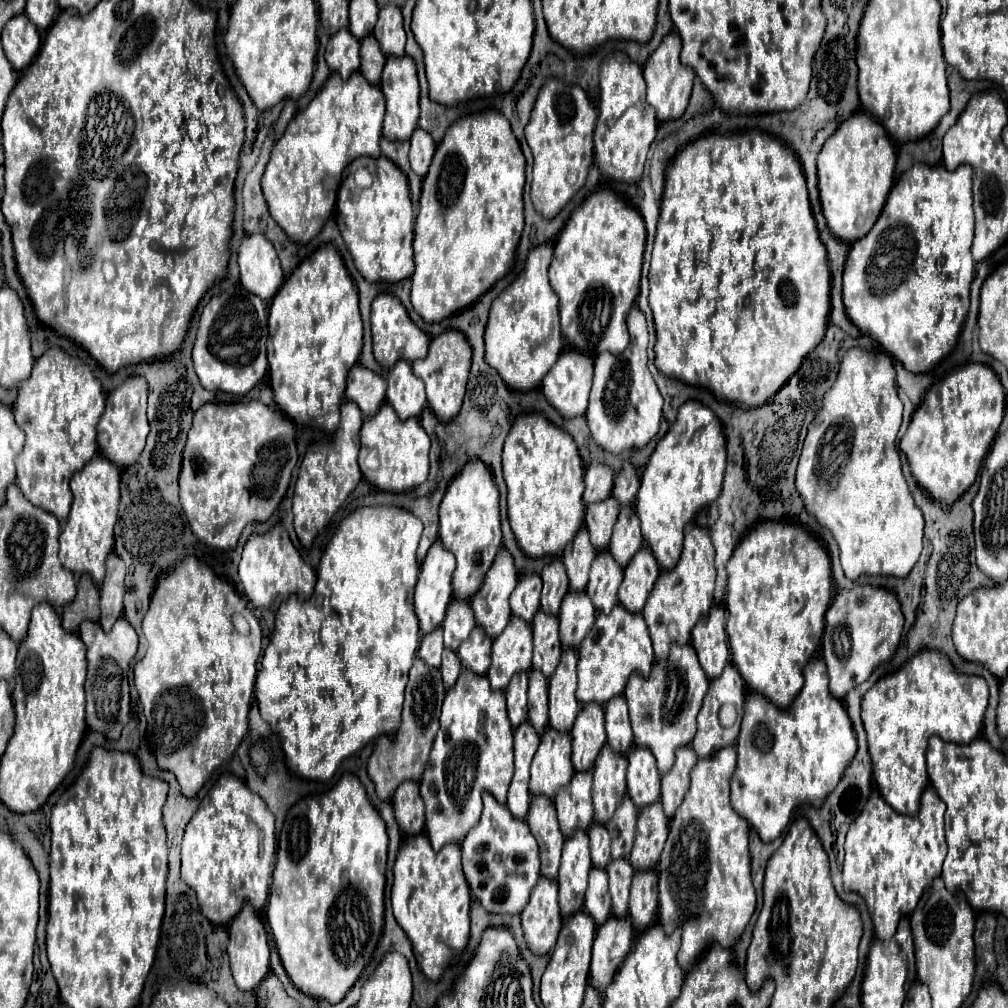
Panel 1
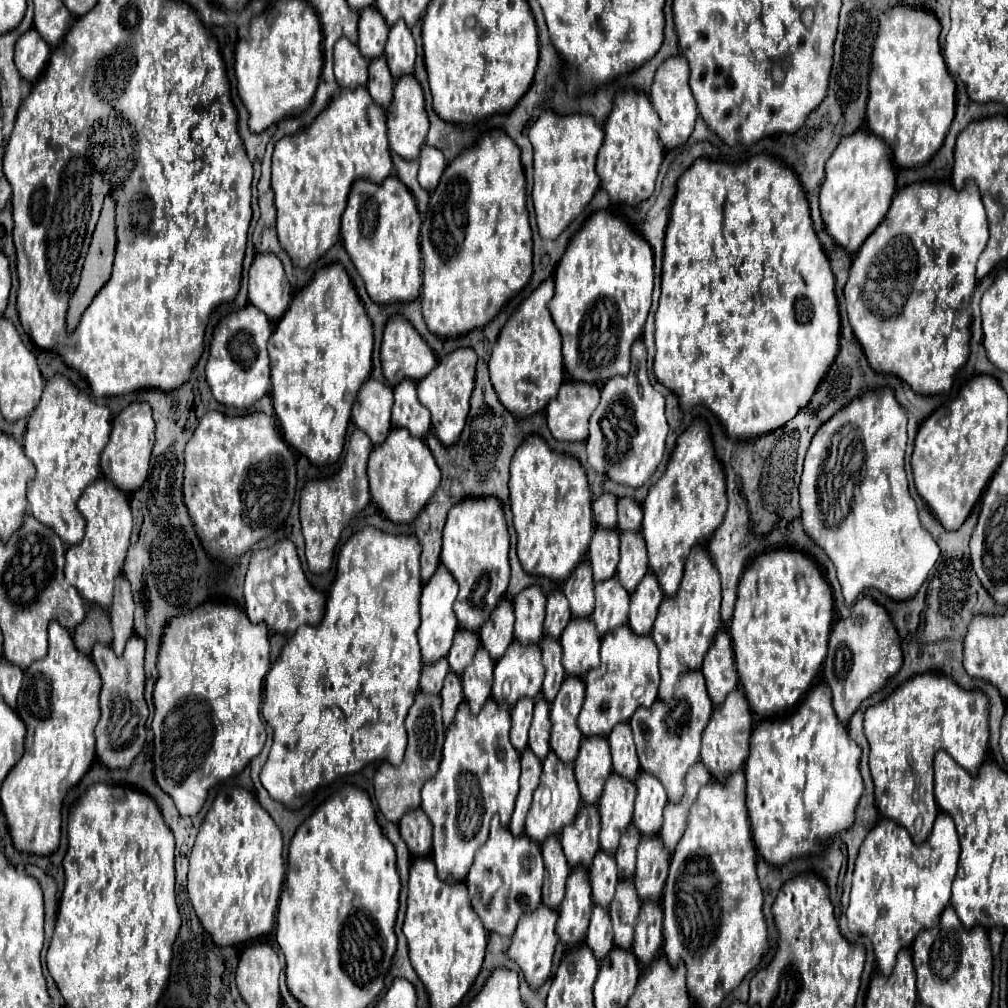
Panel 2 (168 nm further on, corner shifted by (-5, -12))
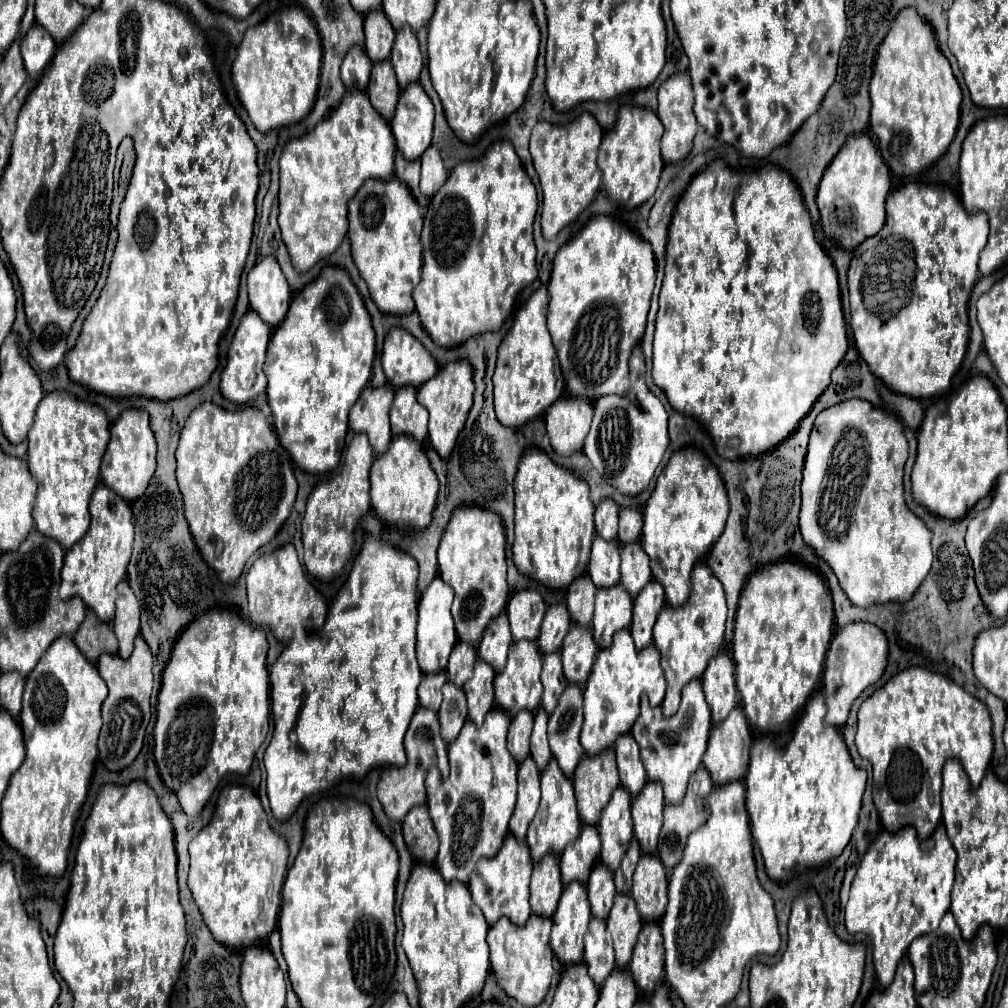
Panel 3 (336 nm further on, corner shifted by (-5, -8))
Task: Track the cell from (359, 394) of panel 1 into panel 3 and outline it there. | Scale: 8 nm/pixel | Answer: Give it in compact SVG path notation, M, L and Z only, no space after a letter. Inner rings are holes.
M389 384L383 388L367 386L349 414L349 428L355 432L365 432L377 454L383 454L391 442L389 408L393 396L395 388Z

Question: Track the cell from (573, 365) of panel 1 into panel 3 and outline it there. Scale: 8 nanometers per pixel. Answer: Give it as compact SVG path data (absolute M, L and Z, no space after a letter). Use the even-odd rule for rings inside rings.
M579 396L559 398L547 408L545 422L551 446L557 454L569 456L583 448L593 418L593 404Z

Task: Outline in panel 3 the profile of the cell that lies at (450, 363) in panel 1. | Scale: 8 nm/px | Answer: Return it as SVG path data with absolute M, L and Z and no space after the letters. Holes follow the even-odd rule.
M467 360L445 364L437 372L437 376L433 376L431 380L427 380L417 388L417 400L429 410L429 442L445 460L449 458L453 444L457 442L457 436L467 420L467 412L471 410L473 404L473 392L475 392L473 368L469 368Z

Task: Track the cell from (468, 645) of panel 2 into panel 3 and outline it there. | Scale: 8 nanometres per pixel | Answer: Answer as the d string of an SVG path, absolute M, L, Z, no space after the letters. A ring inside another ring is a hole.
M457 642L451 656L449 656L449 664L447 664L447 676L449 682L455 686L463 686L465 680L469 680L471 672L473 672L473 664L477 660L477 648L475 644L469 642Z

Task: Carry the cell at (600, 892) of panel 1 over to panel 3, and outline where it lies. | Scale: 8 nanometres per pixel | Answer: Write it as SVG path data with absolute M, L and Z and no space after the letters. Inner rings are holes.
M593 916L589 922L587 934L585 934L585 964L589 966L589 974L601 986L609 972L615 968L615 954L613 954L613 944L609 940L607 924L605 920Z

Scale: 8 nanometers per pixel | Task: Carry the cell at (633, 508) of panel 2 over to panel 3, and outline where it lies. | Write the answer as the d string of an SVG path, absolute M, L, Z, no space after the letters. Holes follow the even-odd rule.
M623 508L619 512L619 536L617 536L617 540L621 544L639 540L641 528L643 528L643 514L637 508Z

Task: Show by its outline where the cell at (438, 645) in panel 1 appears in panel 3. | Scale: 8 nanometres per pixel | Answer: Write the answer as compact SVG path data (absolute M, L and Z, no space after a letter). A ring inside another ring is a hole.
M445 672L425 674L419 684L419 706L437 712L441 706L441 688L445 682L447 682Z

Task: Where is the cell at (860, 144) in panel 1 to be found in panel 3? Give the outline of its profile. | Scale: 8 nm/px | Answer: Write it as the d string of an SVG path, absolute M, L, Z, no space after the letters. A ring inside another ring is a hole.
M867 134L849 136L823 174L817 192L821 224L835 244L855 250L861 240L877 234L885 222L885 200L891 190L891 174L873 140Z

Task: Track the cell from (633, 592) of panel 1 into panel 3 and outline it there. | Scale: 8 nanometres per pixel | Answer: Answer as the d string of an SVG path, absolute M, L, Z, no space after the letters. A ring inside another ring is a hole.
M651 580L635 598L631 636L639 650L651 644L651 630L663 604L665 604L665 592L663 592L663 586L655 580Z

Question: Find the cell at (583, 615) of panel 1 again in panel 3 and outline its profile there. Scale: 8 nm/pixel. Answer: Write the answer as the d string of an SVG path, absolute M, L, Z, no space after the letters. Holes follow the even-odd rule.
M573 624L573 628L569 628L569 632L567 632L567 636L563 640L563 648L561 648L565 678L573 684L583 686L587 676L591 674L597 650L599 648L593 640L591 628Z

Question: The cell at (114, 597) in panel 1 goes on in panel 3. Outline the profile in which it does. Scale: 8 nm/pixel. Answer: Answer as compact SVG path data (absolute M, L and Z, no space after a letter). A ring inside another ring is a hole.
M121 580L117 586L117 610L113 618L113 628L119 640L119 656L127 660L133 652L133 640L139 634L139 602L129 588L127 580Z

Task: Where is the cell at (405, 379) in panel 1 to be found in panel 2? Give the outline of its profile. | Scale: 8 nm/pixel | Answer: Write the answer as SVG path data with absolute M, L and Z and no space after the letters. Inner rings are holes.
M403 380L395 386L395 404L391 414L393 428L407 428L413 436L425 438L431 428L429 410L417 400L413 380Z

